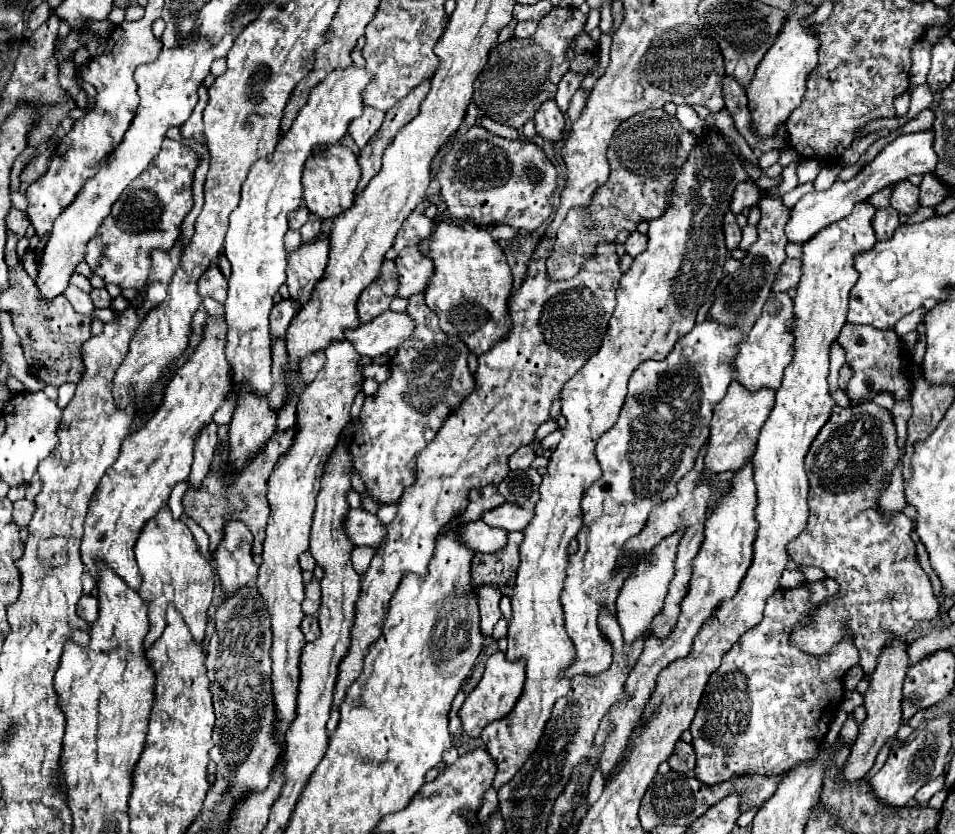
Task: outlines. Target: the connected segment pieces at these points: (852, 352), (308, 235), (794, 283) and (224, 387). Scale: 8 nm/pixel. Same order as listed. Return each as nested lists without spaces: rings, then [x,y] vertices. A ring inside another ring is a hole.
[[[846,322],[840,332],[840,344],[846,348],[846,362],[852,368],[852,380],[848,382],[846,394],[854,400],[864,400],[870,390],[892,392],[896,400],[908,394],[908,358],[902,358],[902,342],[894,330],[876,330],[870,326],[854,326]]]
[[[310,218],[310,220],[300,228],[300,234],[302,234],[302,242],[304,242],[304,244],[314,242],[314,240],[322,234],[322,222],[320,222],[318,218]]]
[[[788,258],[782,268],[778,270],[778,280],[774,282],[774,290],[790,290],[798,288],[802,276],[802,260],[792,260]]]
[[[206,318],[200,344],[194,348],[186,364],[174,372],[170,384],[166,386],[164,400],[158,406],[158,412],[154,412],[154,420],[150,420],[146,428],[126,436],[118,460],[102,478],[90,508],[90,516],[86,518],[82,538],[82,560],[94,578],[94,560],[100,558],[118,570],[118,576],[122,576],[126,584],[132,584],[132,588],[138,590],[142,578],[134,554],[136,540],[144,524],[166,506],[172,488],[188,478],[196,436],[206,424],[212,422],[214,412],[220,408],[220,404],[226,400],[226,394],[230,394],[234,386],[230,378],[232,368],[224,354],[226,334],[228,324],[224,318]]]

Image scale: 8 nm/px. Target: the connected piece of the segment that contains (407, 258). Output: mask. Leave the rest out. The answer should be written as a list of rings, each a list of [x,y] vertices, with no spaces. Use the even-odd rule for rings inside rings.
[[[404,248],[396,256],[396,270],[400,278],[398,296],[410,298],[412,294],[426,290],[434,276],[434,262],[418,248]]]

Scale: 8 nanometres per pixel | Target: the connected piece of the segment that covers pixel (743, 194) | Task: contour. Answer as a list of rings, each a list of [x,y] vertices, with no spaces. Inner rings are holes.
[[[746,180],[746,182],[738,184],[738,188],[734,190],[730,210],[732,210],[734,214],[740,214],[746,206],[756,206],[756,202],[760,200],[760,196],[762,196],[762,192],[760,192],[760,188],[756,186],[756,182]]]

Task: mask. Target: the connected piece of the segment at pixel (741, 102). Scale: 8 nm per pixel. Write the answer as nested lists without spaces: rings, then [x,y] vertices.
[[[724,76],[722,94],[724,94],[724,100],[726,100],[726,108],[728,108],[728,112],[734,118],[736,130],[746,138],[750,148],[760,150],[760,152],[768,152],[772,148],[778,148],[778,150],[786,148],[786,144],[782,144],[782,140],[774,140],[774,136],[762,138],[762,140],[756,136],[754,128],[750,126],[752,120],[748,120],[750,112],[748,112],[748,106],[746,106],[746,92],[744,92],[744,88],[734,78]]]

